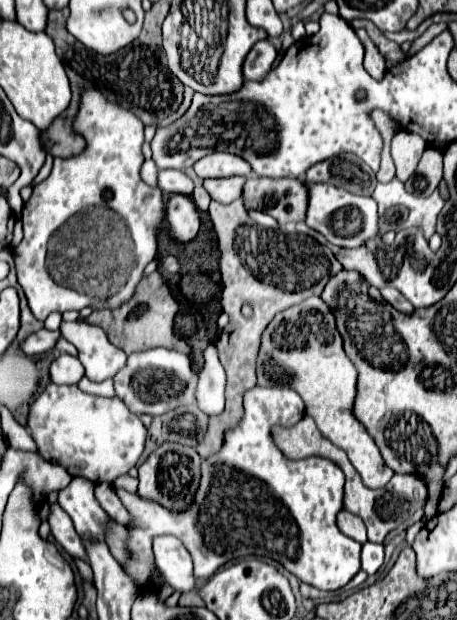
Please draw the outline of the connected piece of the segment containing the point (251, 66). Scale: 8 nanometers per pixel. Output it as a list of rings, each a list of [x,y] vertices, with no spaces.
[[[269,39],[257,41],[245,59],[245,67],[243,67],[245,79],[251,79],[251,81],[265,79],[275,59],[277,59],[277,49],[273,47],[273,43]]]

